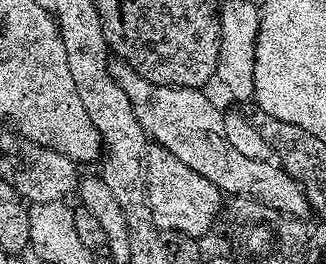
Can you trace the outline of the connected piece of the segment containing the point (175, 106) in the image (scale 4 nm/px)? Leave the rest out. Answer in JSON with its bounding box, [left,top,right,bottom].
[111,60,310,220]

